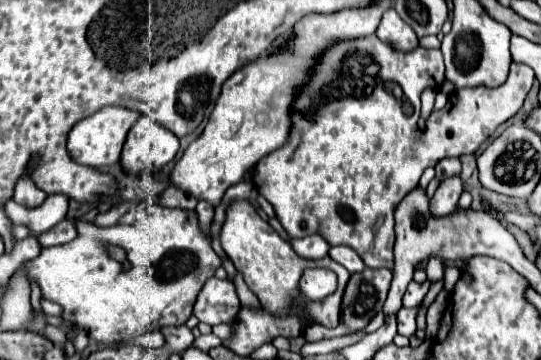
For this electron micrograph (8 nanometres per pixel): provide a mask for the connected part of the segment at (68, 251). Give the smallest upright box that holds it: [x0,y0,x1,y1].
[25,205,221,343]

